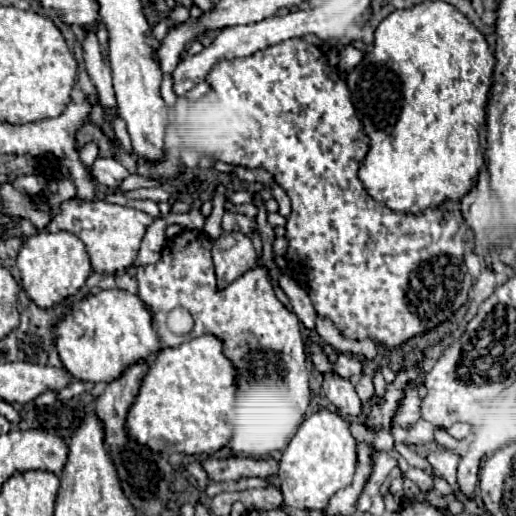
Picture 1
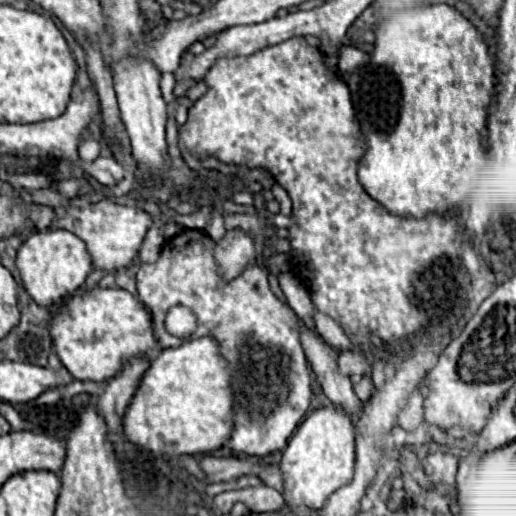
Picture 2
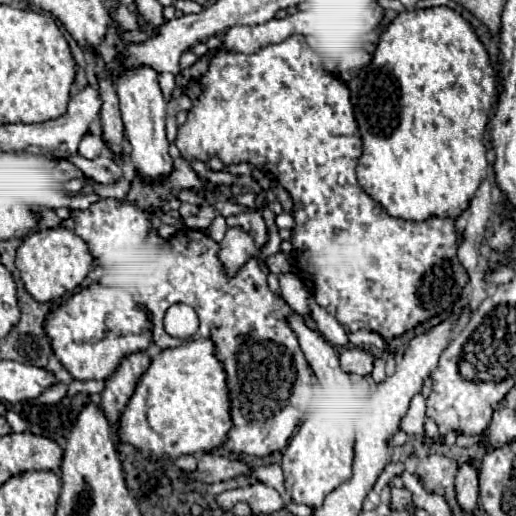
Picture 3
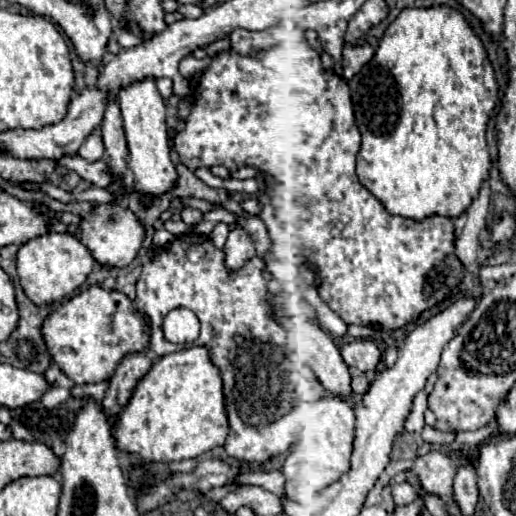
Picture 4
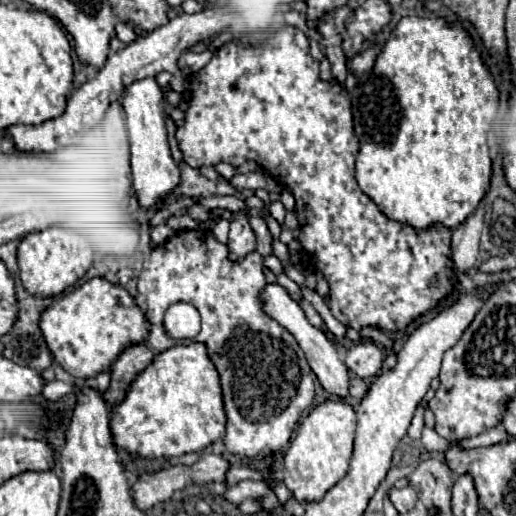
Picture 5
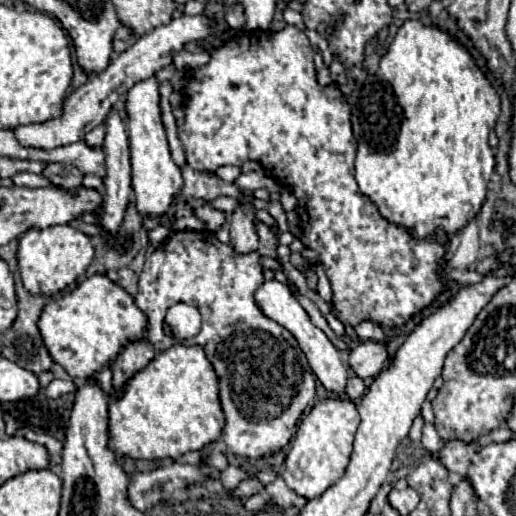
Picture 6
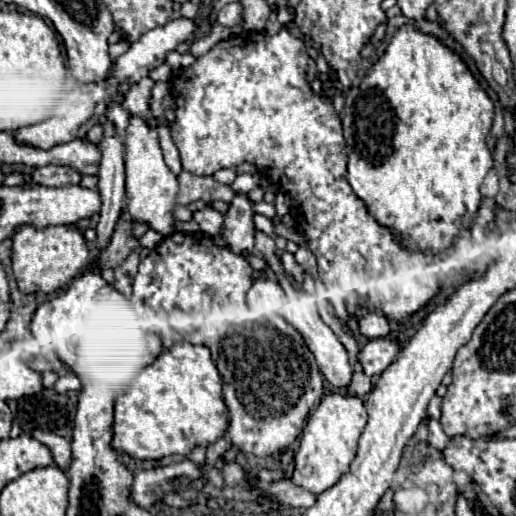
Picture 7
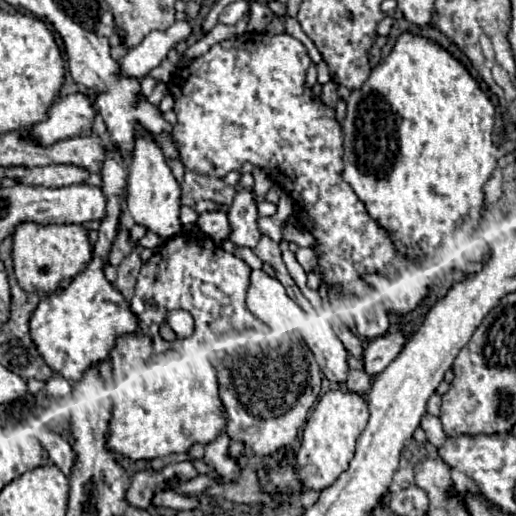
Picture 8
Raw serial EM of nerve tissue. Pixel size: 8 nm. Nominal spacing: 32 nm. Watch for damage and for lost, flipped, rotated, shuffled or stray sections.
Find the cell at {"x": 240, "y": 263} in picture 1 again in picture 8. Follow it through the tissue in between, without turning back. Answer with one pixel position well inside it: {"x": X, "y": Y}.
{"x": 243, "y": 215}

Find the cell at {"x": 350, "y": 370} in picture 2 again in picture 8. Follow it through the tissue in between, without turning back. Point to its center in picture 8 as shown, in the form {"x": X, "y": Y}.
{"x": 379, "y": 353}

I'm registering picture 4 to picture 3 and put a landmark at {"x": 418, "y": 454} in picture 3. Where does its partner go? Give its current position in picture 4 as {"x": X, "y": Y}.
{"x": 418, "y": 449}

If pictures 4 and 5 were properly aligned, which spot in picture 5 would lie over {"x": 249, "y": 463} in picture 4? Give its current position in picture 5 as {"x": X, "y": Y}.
{"x": 249, "y": 458}

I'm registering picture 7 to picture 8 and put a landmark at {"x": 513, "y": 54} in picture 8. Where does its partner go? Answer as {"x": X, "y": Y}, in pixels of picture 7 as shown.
{"x": 512, "y": 54}

